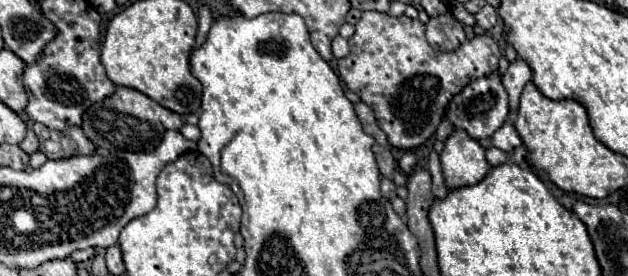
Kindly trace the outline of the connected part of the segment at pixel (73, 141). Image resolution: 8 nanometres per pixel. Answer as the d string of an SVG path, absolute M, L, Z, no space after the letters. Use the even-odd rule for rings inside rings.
M34 123L32 129L40 139L40 151L46 153L48 159L60 159L70 155L92 155L96 151L94 143L84 135L82 127L70 127L68 131L54 131L44 127L42 123Z

